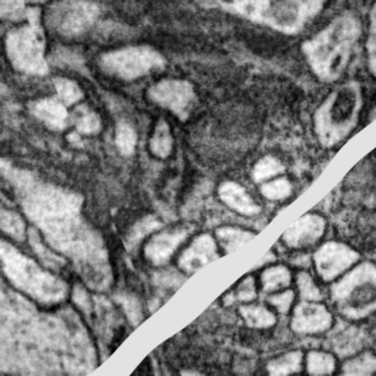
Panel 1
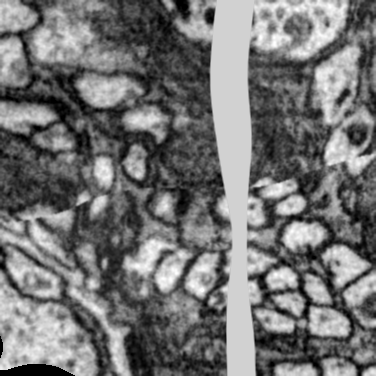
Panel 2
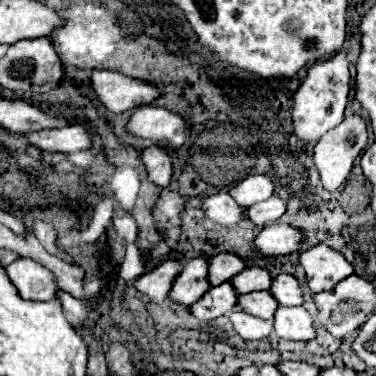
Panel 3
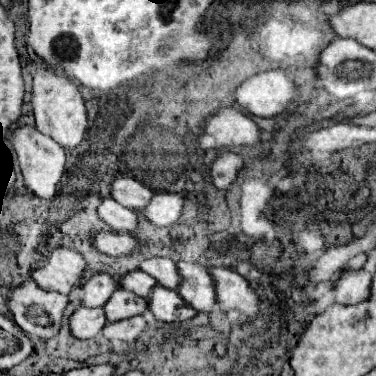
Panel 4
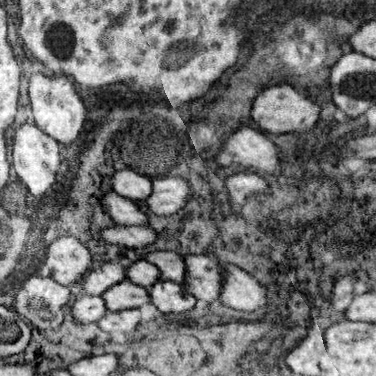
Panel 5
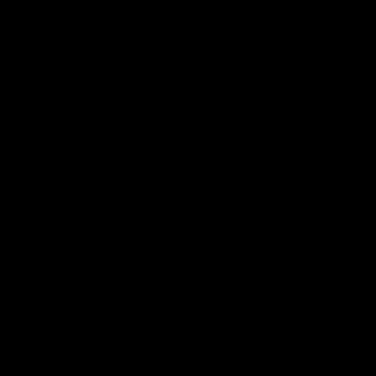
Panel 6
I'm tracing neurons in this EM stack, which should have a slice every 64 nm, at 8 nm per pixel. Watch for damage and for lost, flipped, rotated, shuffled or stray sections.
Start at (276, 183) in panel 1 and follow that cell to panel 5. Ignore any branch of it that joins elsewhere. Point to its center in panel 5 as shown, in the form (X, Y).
(122, 211)

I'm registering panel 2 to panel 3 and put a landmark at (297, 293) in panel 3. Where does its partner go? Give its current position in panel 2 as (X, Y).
(317, 292)

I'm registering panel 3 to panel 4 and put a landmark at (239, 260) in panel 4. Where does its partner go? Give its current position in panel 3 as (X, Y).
(136, 260)

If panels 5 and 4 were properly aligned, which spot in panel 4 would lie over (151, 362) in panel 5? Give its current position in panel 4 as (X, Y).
(158, 374)

